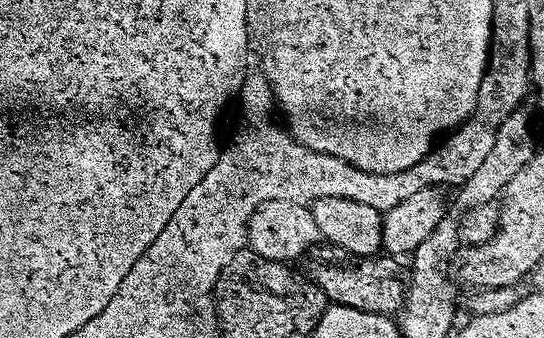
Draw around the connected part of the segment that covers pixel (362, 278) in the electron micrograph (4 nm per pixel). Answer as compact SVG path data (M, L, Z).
M375 255L351 260L351 265L314 263L308 269L308 276L318 284L320 291L324 291L327 302L359 308L360 311L394 315L404 304L403 282L401 285L394 281L394 261L390 255Z

